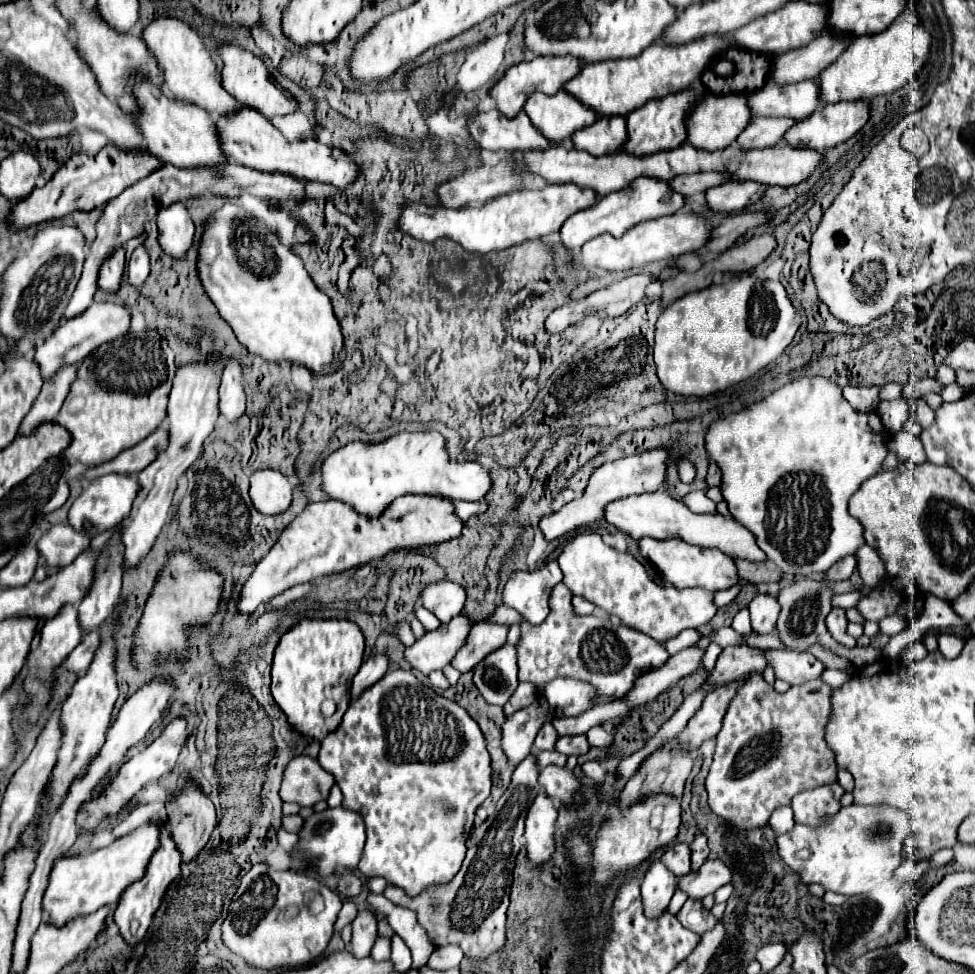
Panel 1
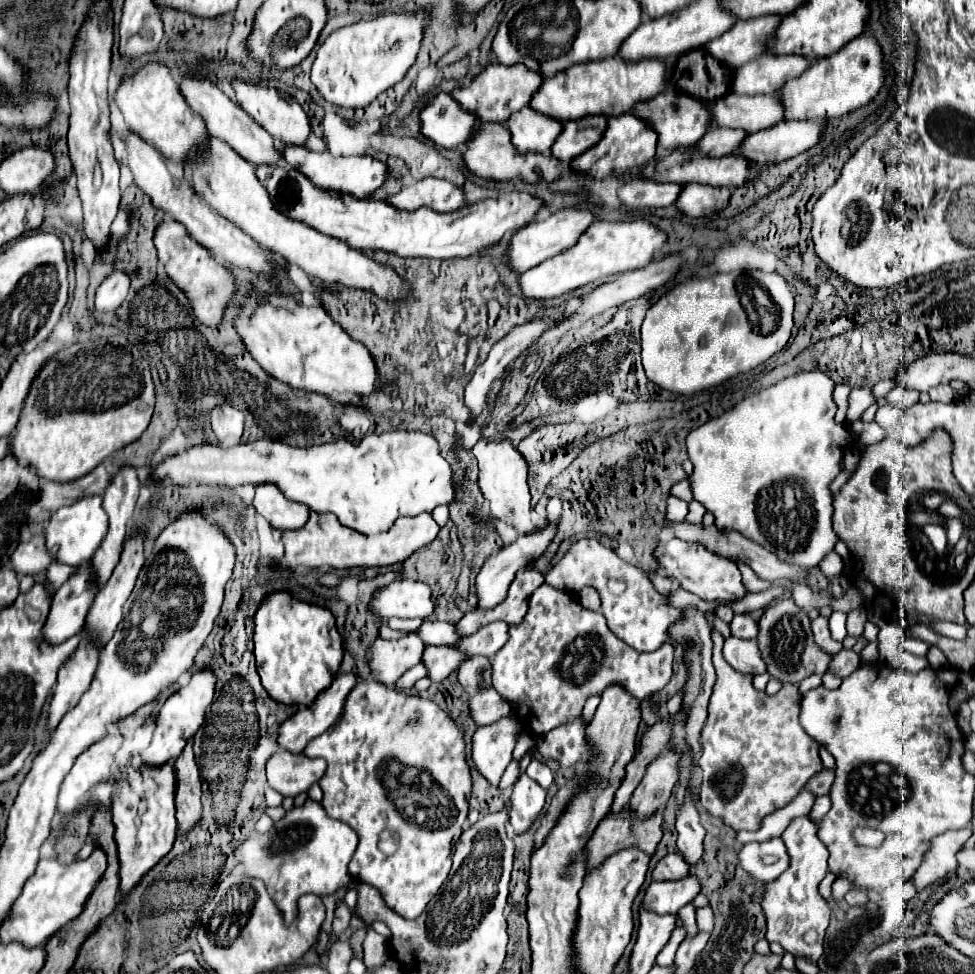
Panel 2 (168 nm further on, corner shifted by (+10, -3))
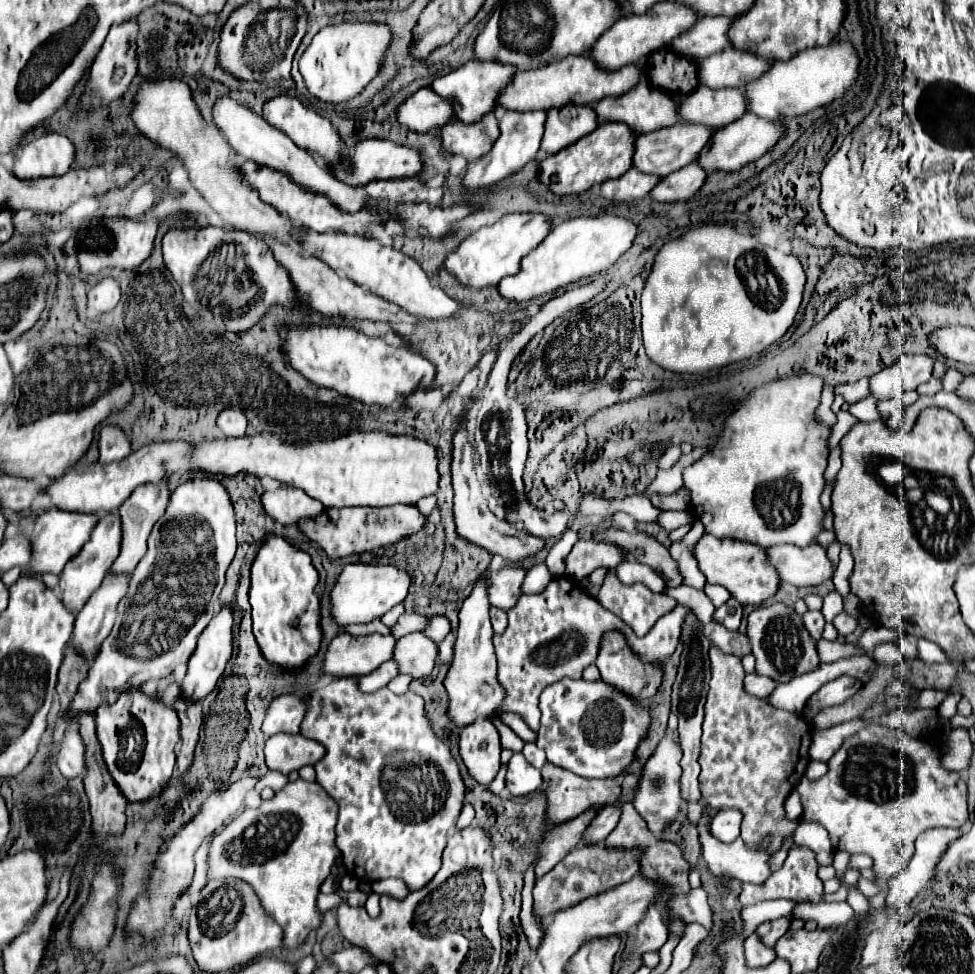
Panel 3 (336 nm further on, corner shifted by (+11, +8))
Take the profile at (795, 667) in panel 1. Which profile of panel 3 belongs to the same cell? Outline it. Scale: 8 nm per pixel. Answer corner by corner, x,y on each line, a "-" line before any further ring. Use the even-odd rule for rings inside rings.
716,623
702,625
702,633
712,641
712,645
720,647
724,653
732,653
736,657
750,653
750,643
748,643
748,637
744,633
728,631

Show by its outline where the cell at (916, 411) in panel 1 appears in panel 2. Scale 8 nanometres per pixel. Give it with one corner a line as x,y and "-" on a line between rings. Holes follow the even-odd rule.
885,404
885,406
881,406
881,408
877,410
877,414
875,414
875,422
883,424
883,426
885,426
885,424
891,426
901,414
903,414
901,408
897,408
897,406
893,406
893,404

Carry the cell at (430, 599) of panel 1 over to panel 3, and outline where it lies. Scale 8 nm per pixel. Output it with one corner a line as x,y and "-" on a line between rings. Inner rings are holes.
348,563
342,567
332,591
330,591
330,613
338,625
370,623
402,603
408,595
410,575
394,565
364,565

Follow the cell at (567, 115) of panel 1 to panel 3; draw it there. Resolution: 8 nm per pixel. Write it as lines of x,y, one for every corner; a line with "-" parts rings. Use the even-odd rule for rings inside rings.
526,111
526,113
504,113
500,119
500,137
496,139
494,147
474,161
464,179
462,179
462,189
464,191
478,191
478,189
490,189
496,183
508,179
510,175
518,173
524,169
524,165
532,159
536,159
538,149
540,149
540,139
544,133
544,121
546,113
544,111

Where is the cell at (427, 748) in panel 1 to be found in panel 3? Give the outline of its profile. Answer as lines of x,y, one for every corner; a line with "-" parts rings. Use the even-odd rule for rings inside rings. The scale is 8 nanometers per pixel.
342,677
308,695
304,721
300,725
304,737
320,741
326,747
326,755
314,763
316,781
338,803
336,845
348,875
360,881
396,877
406,881
410,891
422,889
440,869
446,835
454,831
464,801
464,783
458,765
448,747
434,735
424,711
424,699
410,691
404,695
394,695
388,689
362,693
356,679
-
434,765
438,765
438,779
442,773
446,785
436,785

